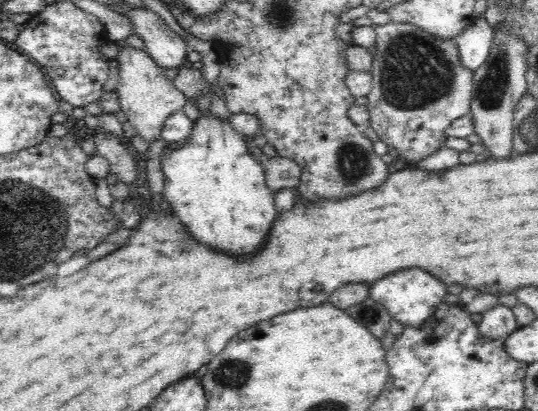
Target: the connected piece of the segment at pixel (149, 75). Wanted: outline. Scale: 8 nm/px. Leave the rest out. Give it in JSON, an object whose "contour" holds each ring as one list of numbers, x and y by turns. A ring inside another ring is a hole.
{"contour":[[125,40,116,41,115,45,120,49,114,58,119,68,119,82,114,91,118,95,120,110,126,115,129,123,135,127,139,137,143,137,148,143,159,139,164,120,182,109,186,97,173,86,165,70,147,52,127,48]]}

